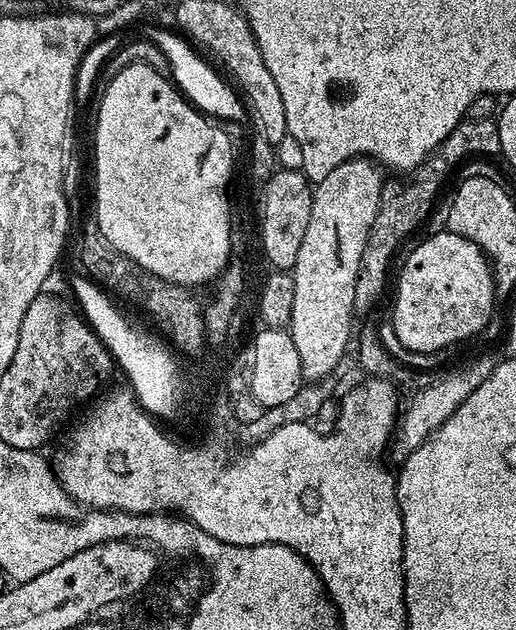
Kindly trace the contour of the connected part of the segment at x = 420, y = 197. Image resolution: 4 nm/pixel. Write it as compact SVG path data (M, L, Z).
M465 118L442 141L439 147L424 160L420 166L415 167L410 172L401 174L397 183L385 182L384 191L380 194L380 208L378 217L374 217L374 225L368 234L366 249L362 253L360 262L360 272L358 281L354 289L354 305L356 311L368 311L380 299L380 294L384 291L384 274L388 271L388 266L392 263L392 254L396 251L396 246L407 237L411 231L416 231L420 227L420 222L432 211L432 202L436 199L436 194L440 191L440 186L444 183L444 178L448 175L448 170L455 163L460 163L463 159L468 159L471 155L500 155L500 142L498 141L498 129L496 119L470 119Z

